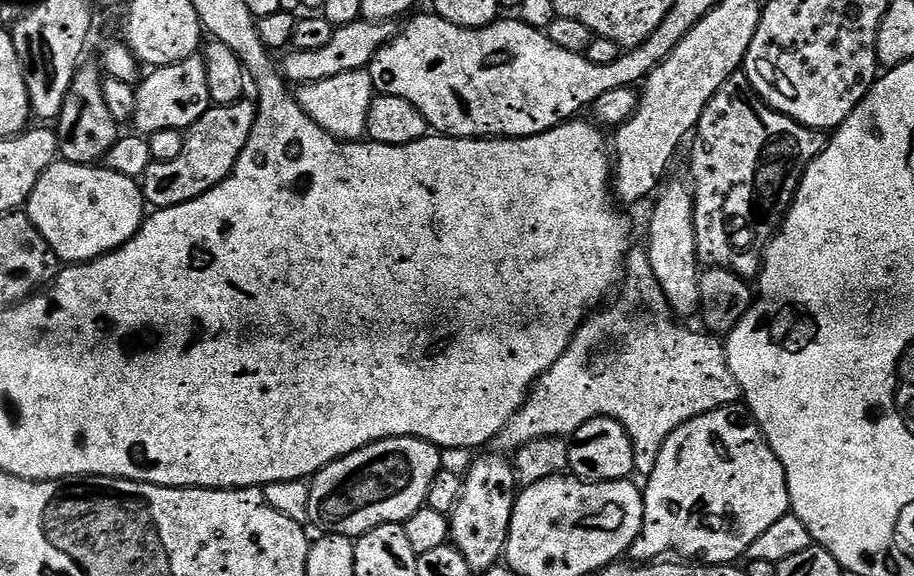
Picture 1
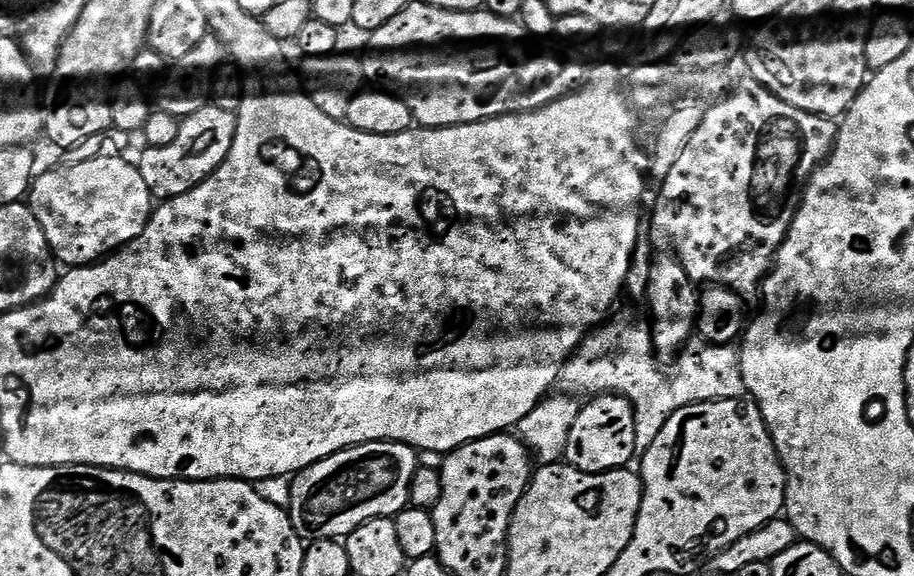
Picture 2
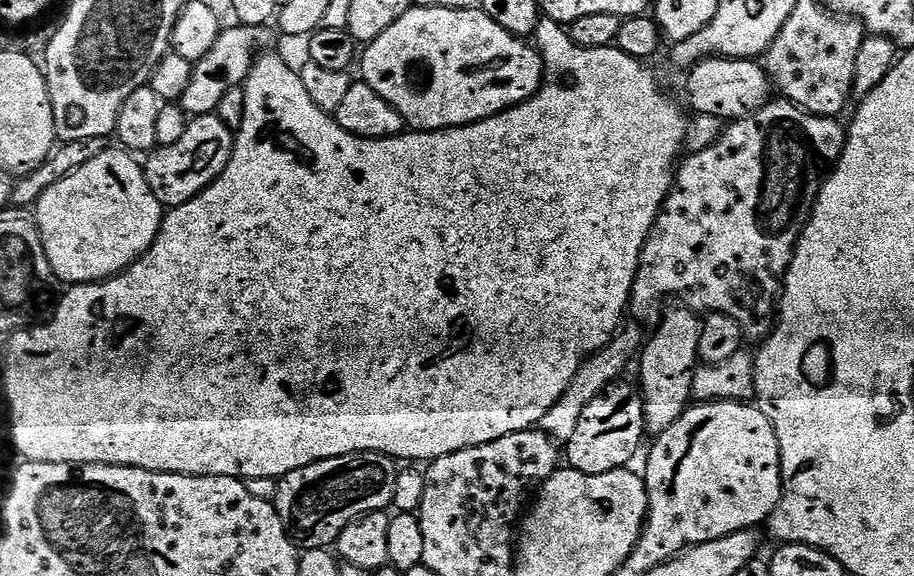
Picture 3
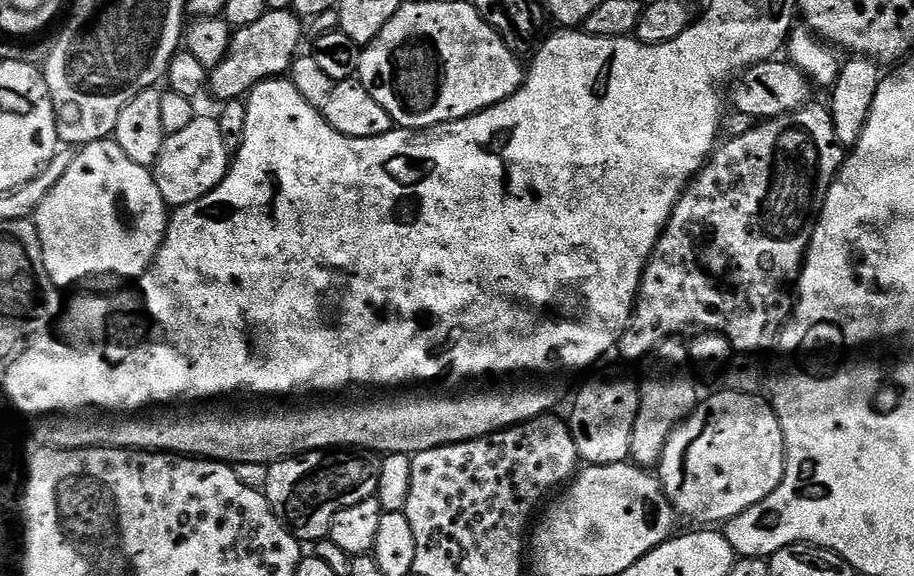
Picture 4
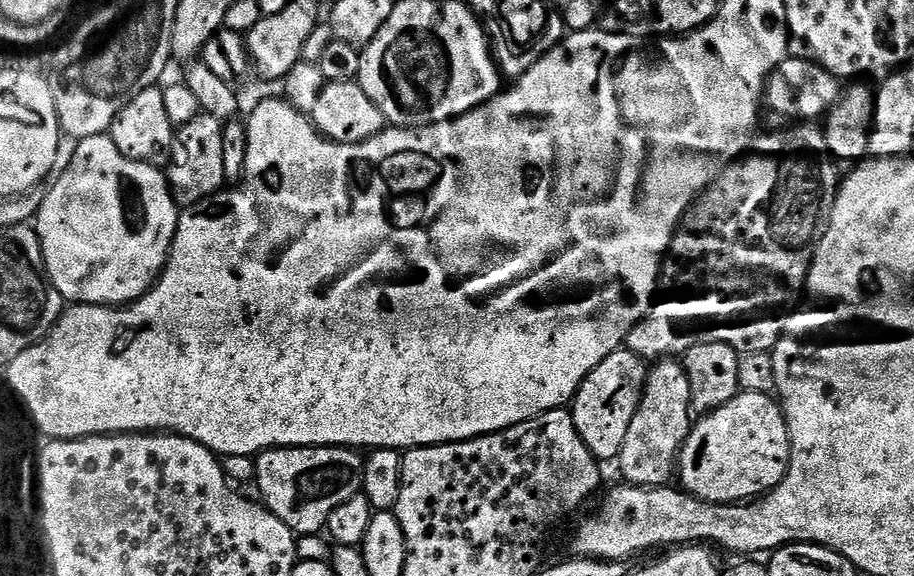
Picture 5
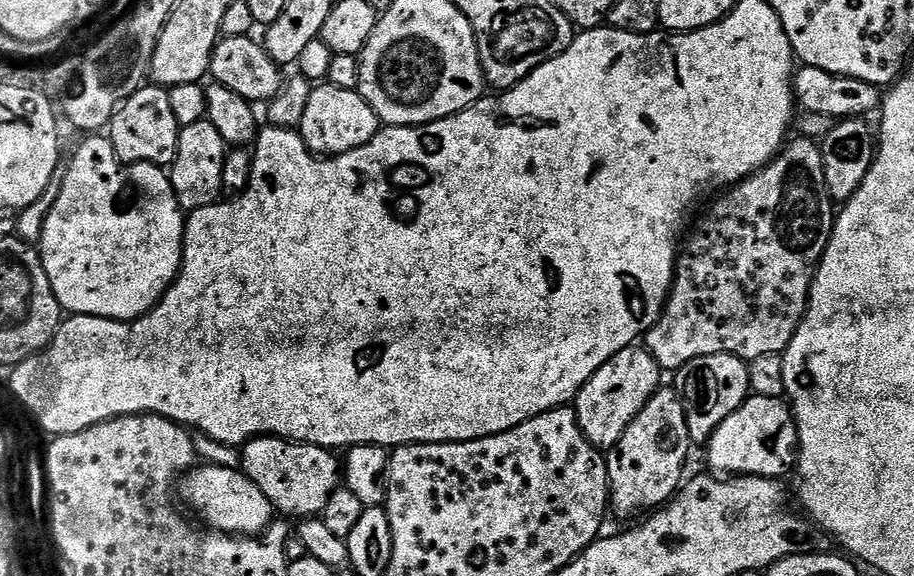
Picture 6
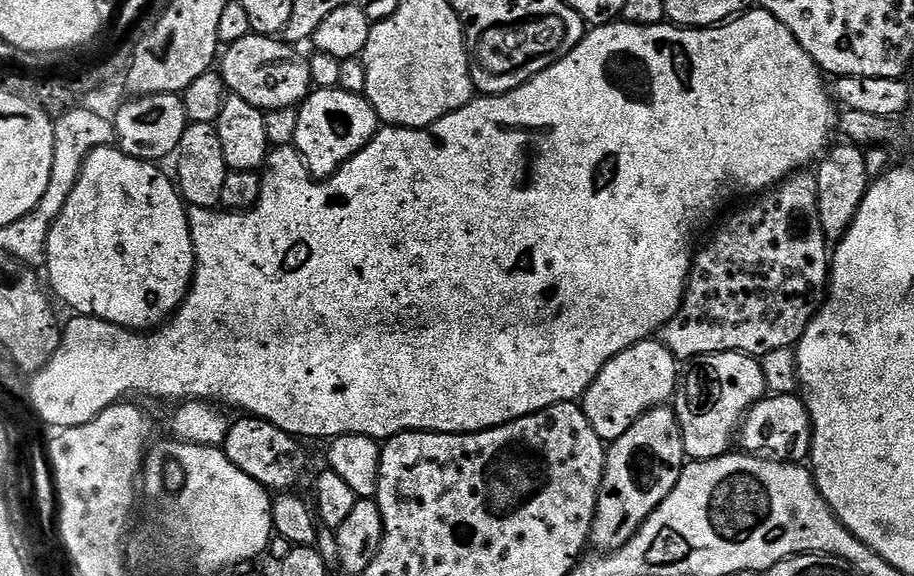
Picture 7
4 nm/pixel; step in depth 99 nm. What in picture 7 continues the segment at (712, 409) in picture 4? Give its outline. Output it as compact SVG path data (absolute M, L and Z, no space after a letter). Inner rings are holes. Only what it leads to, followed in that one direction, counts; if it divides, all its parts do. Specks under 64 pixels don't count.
M799 395L773 396L758 401L738 429L738 444L745 453L770 460L804 462L812 451L812 416Z

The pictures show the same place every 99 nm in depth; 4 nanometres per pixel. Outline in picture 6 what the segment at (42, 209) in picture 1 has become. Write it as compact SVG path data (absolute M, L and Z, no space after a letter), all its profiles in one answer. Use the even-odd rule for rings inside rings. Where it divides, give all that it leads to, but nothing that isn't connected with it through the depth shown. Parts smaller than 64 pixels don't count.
M92 134L76 148L72 161L63 169L62 179L55 189L58 194L58 202L50 210L50 214L44 223L42 238L38 245L40 261L46 270L46 278L50 278L50 286L58 298L61 309L65 313L74 316L101 316L107 320L123 320L125 322L136 320L139 316L145 316L158 301L170 290L170 286L180 273L180 266L184 263L184 221L186 213L181 208L178 198L172 189L169 173L159 164L123 164L112 145L111 139L104 134Z

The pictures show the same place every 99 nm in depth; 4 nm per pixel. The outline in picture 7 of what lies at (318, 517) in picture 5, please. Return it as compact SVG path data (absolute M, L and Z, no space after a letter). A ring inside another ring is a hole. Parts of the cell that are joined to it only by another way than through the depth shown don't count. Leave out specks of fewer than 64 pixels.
M247 414L233 419L228 425L226 442L222 451L254 482L258 482L263 488L279 494L295 489L296 483L300 480L300 475L304 472L304 452L300 449L301 441L288 432L278 430L265 420L259 420L256 416Z

